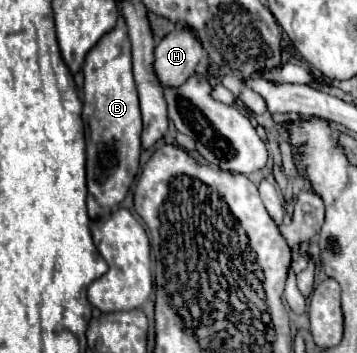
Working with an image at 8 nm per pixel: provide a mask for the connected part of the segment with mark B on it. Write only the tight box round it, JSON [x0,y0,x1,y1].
[84,17,142,217]

